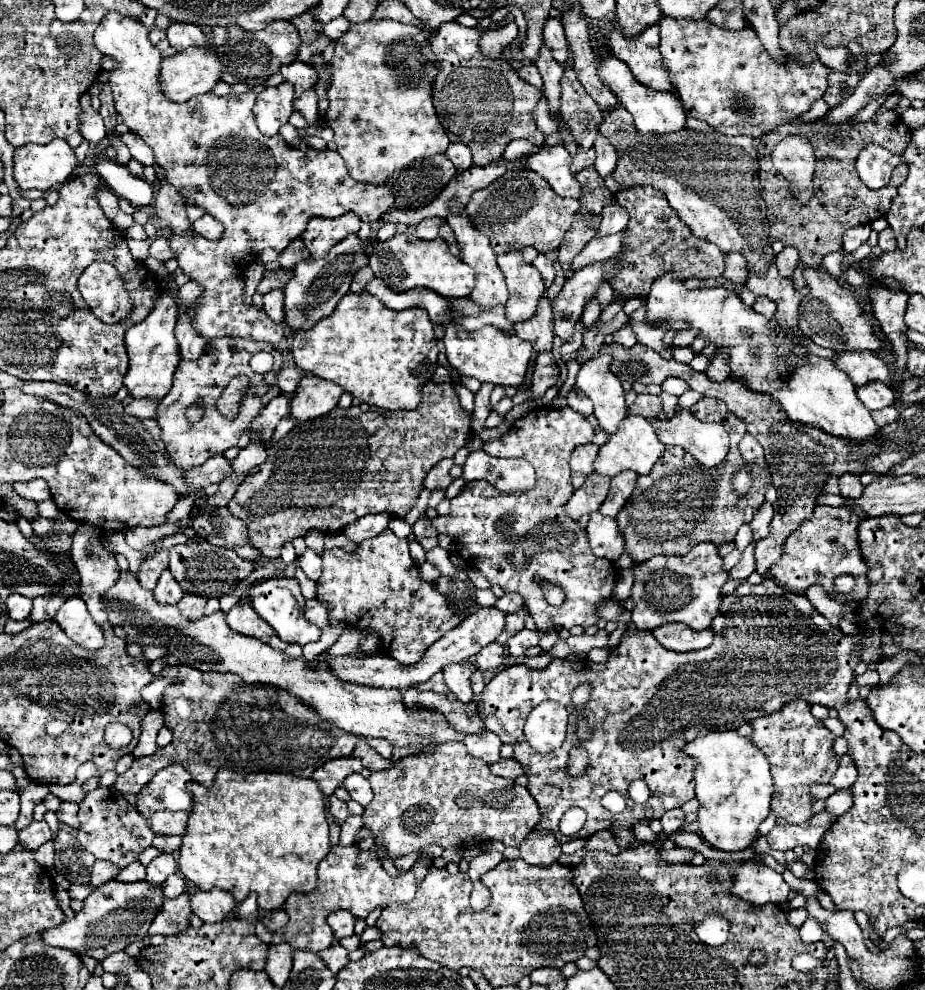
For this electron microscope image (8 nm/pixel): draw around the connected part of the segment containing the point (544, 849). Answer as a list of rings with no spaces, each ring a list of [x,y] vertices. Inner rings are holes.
[[[535,829],[519,845],[519,851],[521,851],[521,857],[531,865],[549,865],[559,859],[561,845],[557,843],[557,839],[551,831]]]

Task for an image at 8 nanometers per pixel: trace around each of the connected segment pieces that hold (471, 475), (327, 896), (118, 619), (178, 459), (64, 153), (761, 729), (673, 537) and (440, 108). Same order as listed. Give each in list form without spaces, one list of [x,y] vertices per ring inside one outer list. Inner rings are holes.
[[[485,451],[469,453],[463,475],[465,481],[485,479],[501,493],[525,493],[535,487],[535,469],[525,459],[499,459]]]
[[[355,845],[333,847],[329,851],[329,855],[319,863],[317,887],[311,893],[293,893],[287,899],[285,909],[287,909],[291,919],[283,931],[273,934],[272,944],[287,941],[293,949],[303,949],[303,951],[313,951],[313,953],[329,949],[329,945],[333,941],[331,929],[325,921],[325,917],[329,913],[339,911],[339,909],[347,909],[349,913],[353,913],[353,917],[365,919],[375,907],[385,907],[391,903],[407,903],[415,897],[415,891],[417,891],[419,883],[423,881],[429,865],[431,865],[429,859],[417,861],[415,869],[407,871],[401,877],[391,877],[377,861],[375,849],[361,851]]]
[[[119,571],[119,579],[113,587],[109,587],[101,601],[109,613],[109,623],[113,627],[123,627],[127,643],[157,645],[167,649],[169,655],[177,657],[179,663],[199,671],[229,671],[239,675],[245,683],[267,683],[283,689],[301,699],[323,721],[329,721],[347,733],[389,739],[395,745],[395,759],[419,753],[427,745],[435,745],[439,741],[463,741],[465,737],[463,733],[457,733],[443,717],[437,717],[437,713],[409,711],[399,689],[373,689],[341,681],[327,671],[325,663],[311,671],[303,657],[287,659],[281,651],[275,651],[263,641],[235,633],[227,625],[223,611],[217,611],[211,617],[201,617],[199,621],[189,621],[179,613],[177,605],[159,603],[153,597],[153,591],[143,589],[131,571]]]
[[[225,337],[221,341],[213,341],[213,345],[207,345],[211,349],[207,349],[207,353],[203,353],[197,361],[181,361],[177,367],[177,373],[173,377],[173,387],[171,391],[161,399],[159,407],[157,407],[157,421],[161,427],[161,439],[167,445],[167,451],[173,459],[173,463],[181,469],[193,469],[203,465],[209,457],[225,453],[229,447],[235,447],[243,429],[249,429],[253,419],[261,413],[261,409],[277,395],[281,395],[281,389],[275,383],[275,373],[281,369],[283,359],[281,353],[275,351],[275,347],[265,345],[265,343],[257,343],[251,339],[243,339],[243,337]],[[259,351],[269,351],[275,357],[275,373],[269,371],[265,375],[257,375],[253,373],[253,369],[249,367],[249,359],[259,353]],[[237,375],[247,375],[249,379],[249,387],[247,387],[247,397],[241,401],[239,405],[239,413],[235,419],[227,419],[219,413],[217,409],[217,401],[221,397],[221,393],[225,391],[227,383],[237,377]],[[259,383],[269,383],[269,393],[265,397],[255,397],[253,389]],[[199,405],[203,407],[203,417],[197,423],[187,421],[185,413],[189,407]]]
[[[63,139],[47,145],[21,145],[15,149],[13,177],[19,189],[51,189],[71,177],[77,167],[73,147]]]
[[[803,699],[783,705],[781,711],[753,719],[751,741],[767,755],[771,763],[771,775],[775,783],[775,793],[783,797],[773,797],[771,811],[777,813],[777,825],[805,825],[813,813],[813,797],[809,793],[811,783],[829,783],[829,777],[837,771],[837,759],[833,751],[835,735],[811,715],[809,703]]]
[[[703,397],[701,401],[697,401],[691,407],[693,417],[697,417],[699,421],[715,421],[727,427],[727,433],[731,438],[731,451],[729,457],[725,459],[725,465],[717,467],[717,469],[705,469],[703,465],[699,465],[685,449],[681,447],[667,447],[665,455],[661,457],[661,461],[653,467],[653,471],[645,477],[637,479],[635,491],[631,493],[629,501],[625,503],[625,507],[621,509],[619,515],[619,531],[625,539],[625,553],[631,555],[633,563],[641,563],[647,561],[651,555],[685,555],[689,549],[693,549],[697,543],[701,541],[713,541],[715,545],[721,543],[729,543],[735,539],[737,529],[741,523],[751,521],[753,513],[759,509],[759,505],[765,501],[765,485],[769,483],[769,473],[767,471],[757,471],[751,469],[751,477],[753,477],[753,485],[749,489],[747,495],[739,497],[733,489],[733,473],[741,467],[747,465],[739,453],[739,441],[745,437],[745,423],[741,423],[733,413],[727,411],[725,403],[713,397]]]
[[[447,21],[429,39],[429,47],[437,57],[433,105],[439,123],[447,131],[451,143],[463,143],[471,149],[473,163],[481,167],[497,161],[513,139],[527,139],[537,147],[545,141],[533,115],[541,93],[523,81],[507,61],[491,59],[481,53],[479,39],[483,33],[485,31],[477,27],[469,29],[457,21]]]

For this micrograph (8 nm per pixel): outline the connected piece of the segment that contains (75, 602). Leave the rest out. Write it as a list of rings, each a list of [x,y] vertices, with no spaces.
[[[69,597],[55,615],[55,621],[73,639],[77,645],[85,649],[101,649],[103,647],[103,633],[93,623],[87,605],[81,597]]]

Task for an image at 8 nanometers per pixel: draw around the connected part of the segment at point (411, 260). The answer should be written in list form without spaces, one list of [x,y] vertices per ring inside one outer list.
[[[397,233],[395,237],[377,245],[377,253],[369,257],[369,267],[375,277],[381,279],[389,289],[403,293],[417,287],[433,289],[445,297],[469,297],[475,285],[475,273],[461,259],[453,257],[449,245],[443,239],[425,241],[413,233]]]

